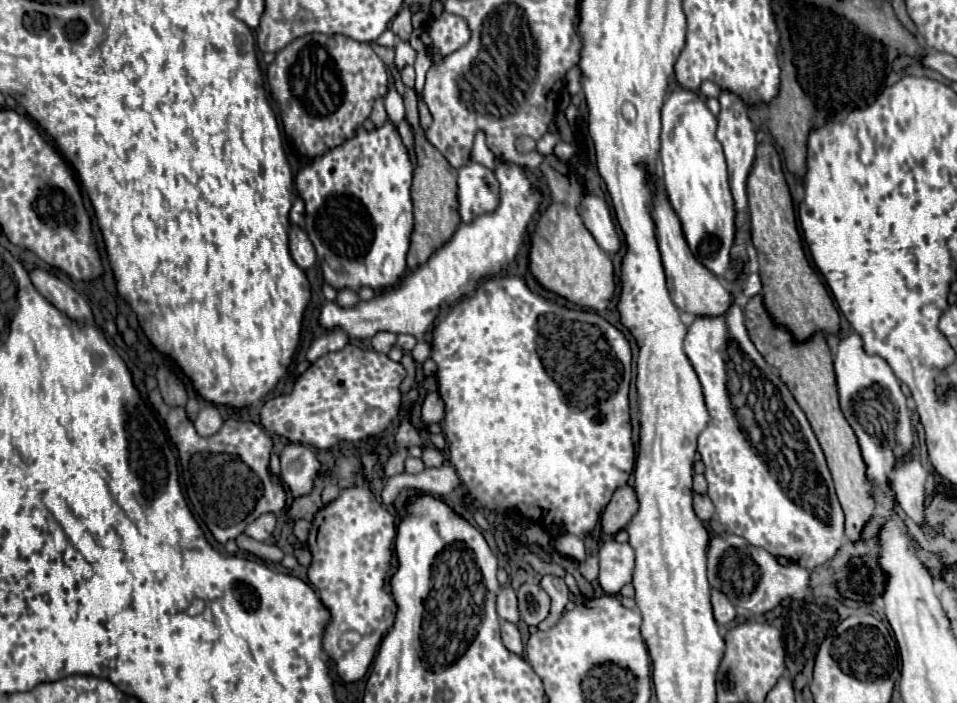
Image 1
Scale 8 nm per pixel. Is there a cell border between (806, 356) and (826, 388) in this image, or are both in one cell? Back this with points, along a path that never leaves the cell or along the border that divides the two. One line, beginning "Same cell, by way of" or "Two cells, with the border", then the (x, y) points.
Same cell, by way of (813, 371)

